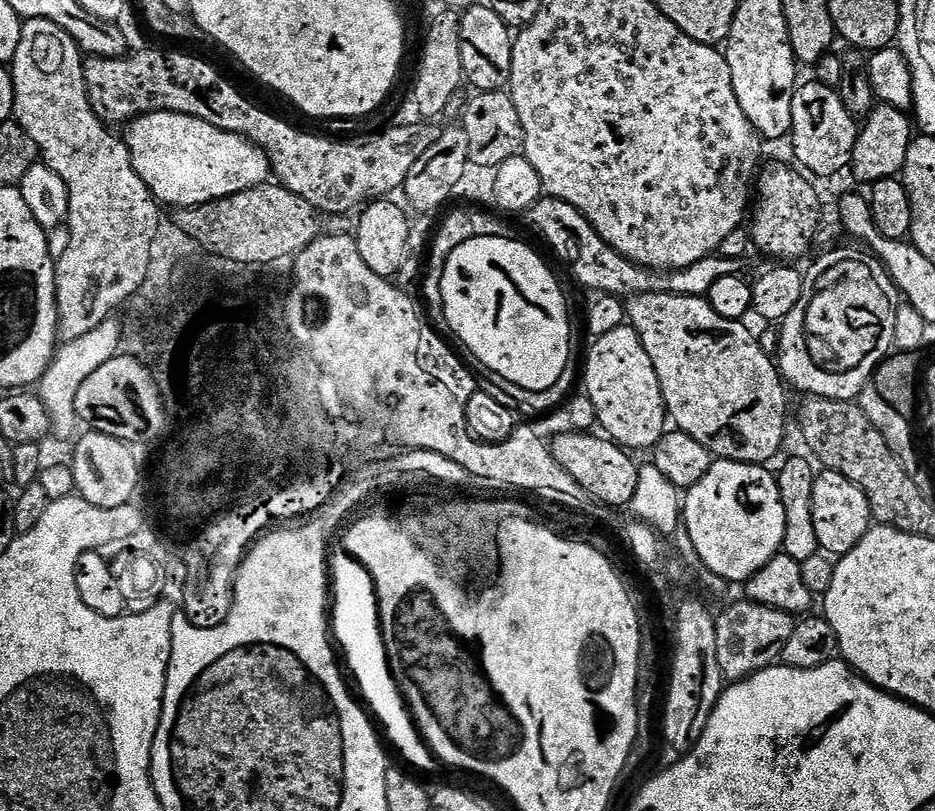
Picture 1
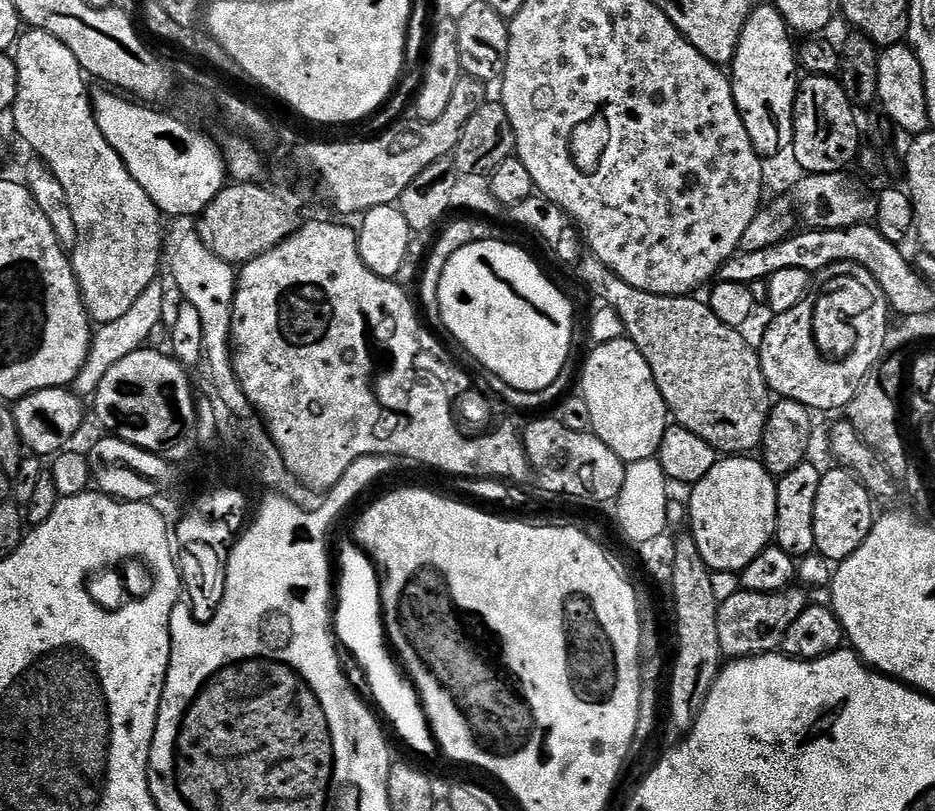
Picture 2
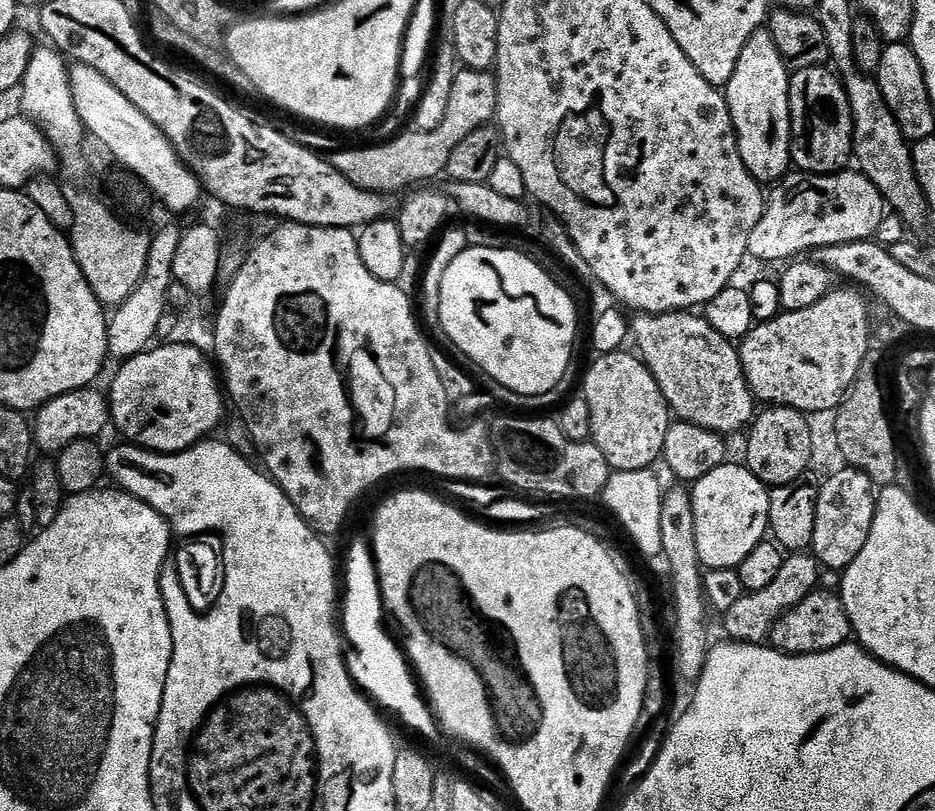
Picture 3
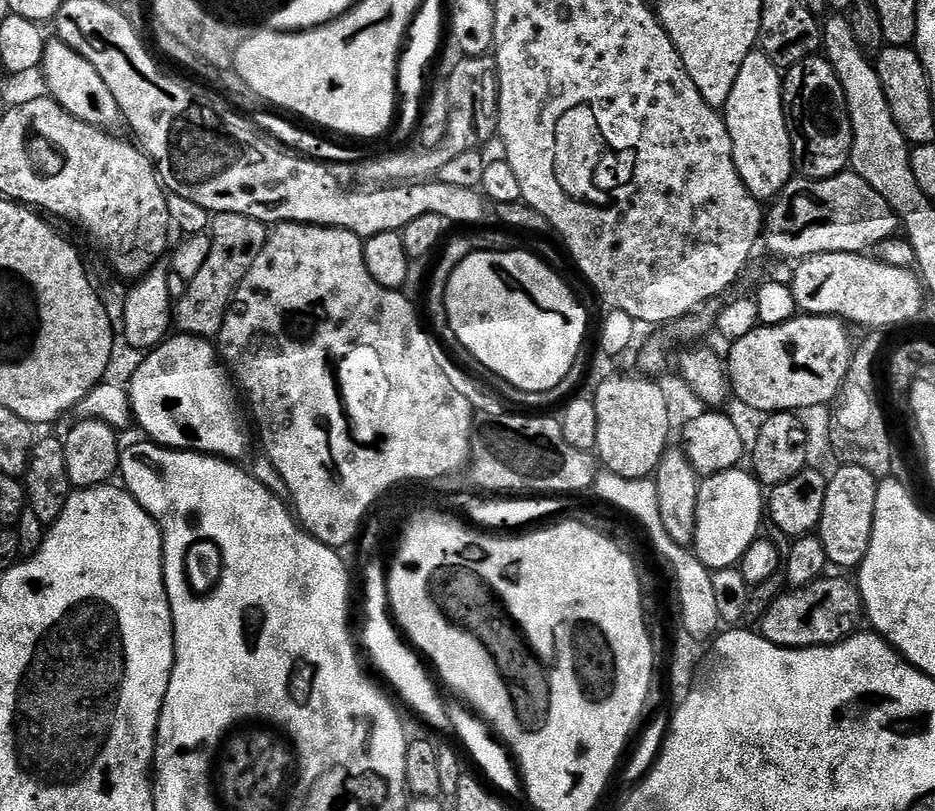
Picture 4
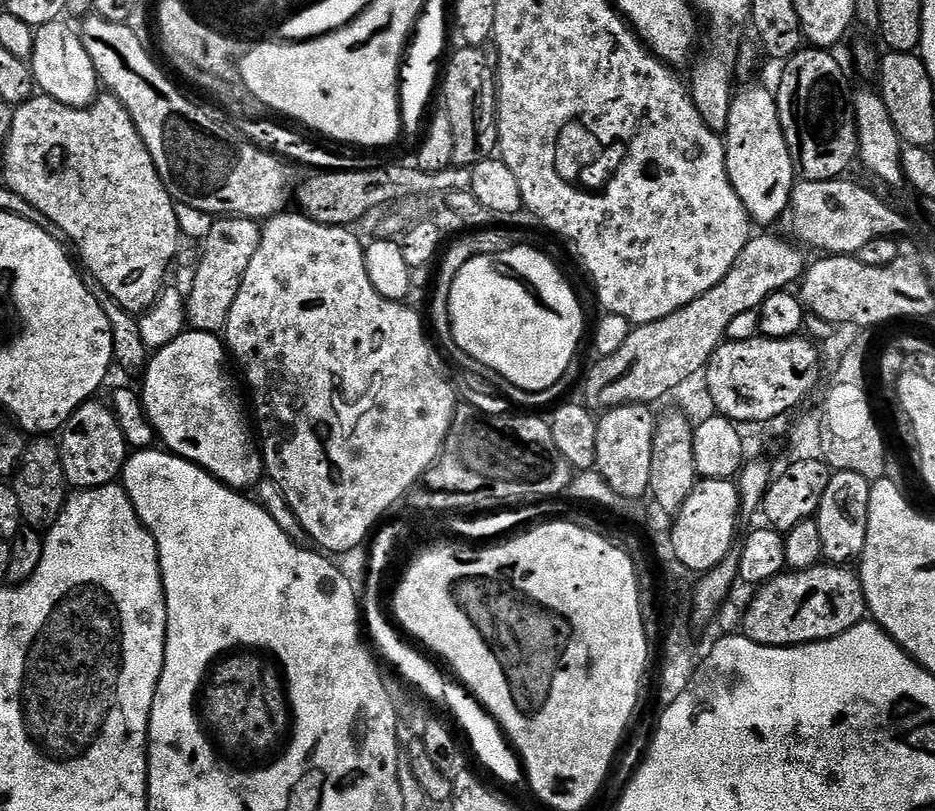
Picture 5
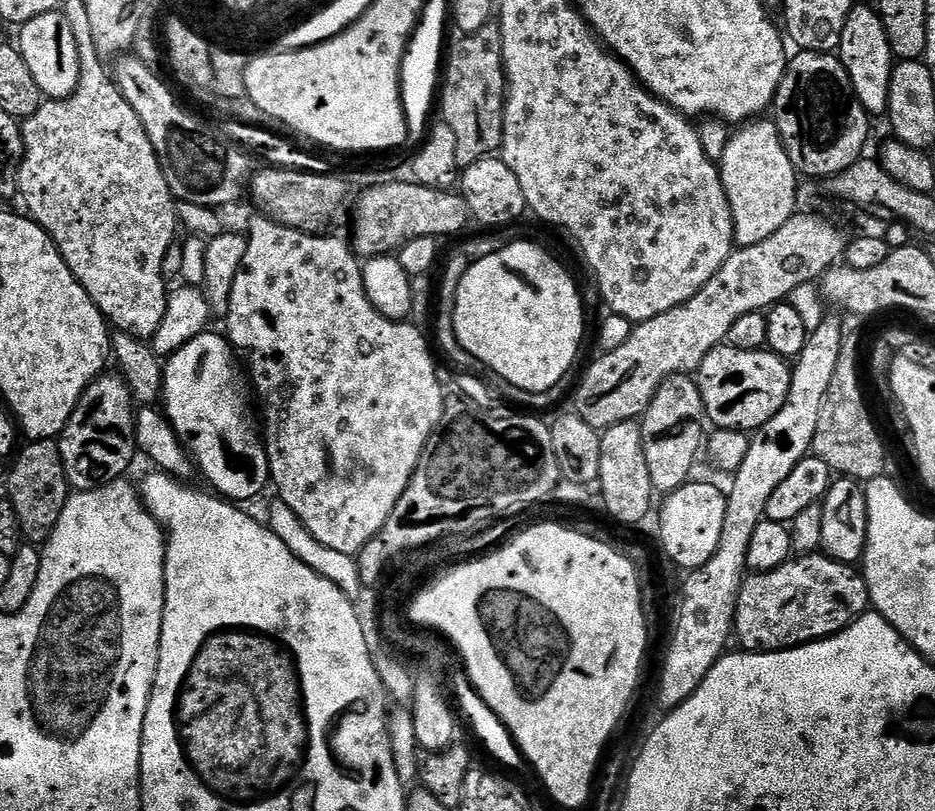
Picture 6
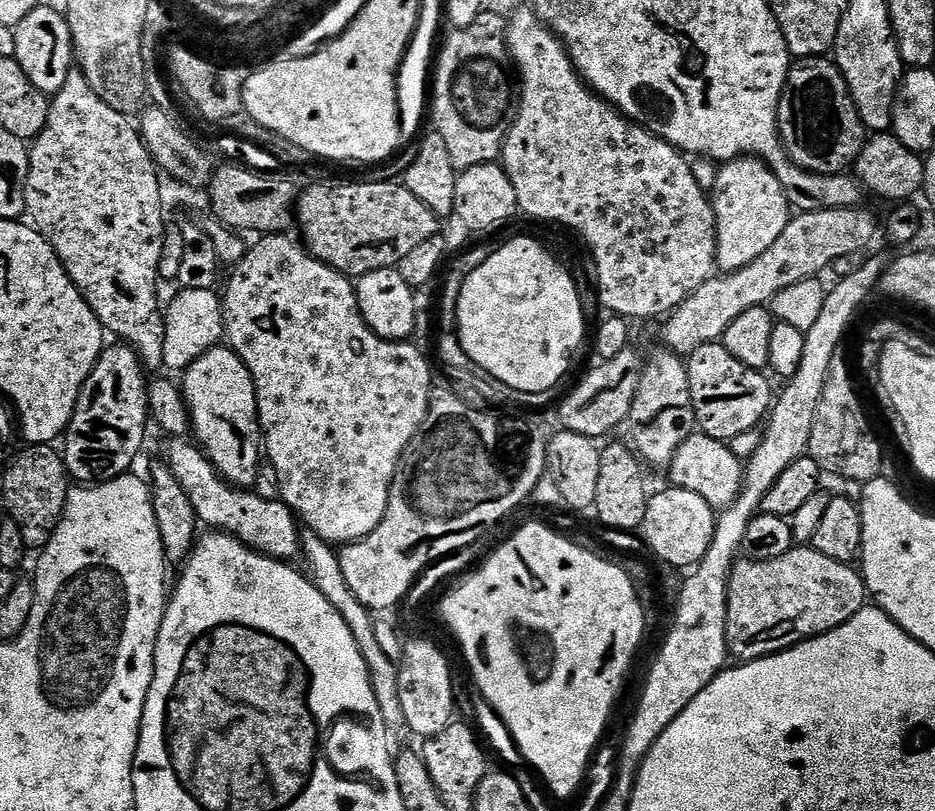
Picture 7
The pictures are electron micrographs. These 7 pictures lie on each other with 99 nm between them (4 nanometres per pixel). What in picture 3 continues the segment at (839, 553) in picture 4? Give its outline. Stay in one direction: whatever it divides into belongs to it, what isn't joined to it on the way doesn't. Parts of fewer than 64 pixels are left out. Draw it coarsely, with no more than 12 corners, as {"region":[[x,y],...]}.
{"region":[[859,468],[821,483],[810,551],[825,569],[862,554],[878,492]]}

